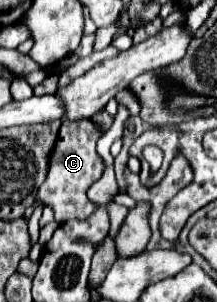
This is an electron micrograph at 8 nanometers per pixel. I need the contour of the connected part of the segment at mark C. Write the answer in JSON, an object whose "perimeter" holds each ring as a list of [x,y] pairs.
{"perimeter":[[[91,119],[63,121],[61,125],[59,139],[51,155],[47,179],[39,189],[39,199],[55,211],[57,223],[65,223],[69,219],[87,219],[93,213],[93,203],[87,197],[87,189],[91,187],[91,183],[101,179],[105,169],[103,159],[95,151],[99,137],[101,137],[101,131]]]}

